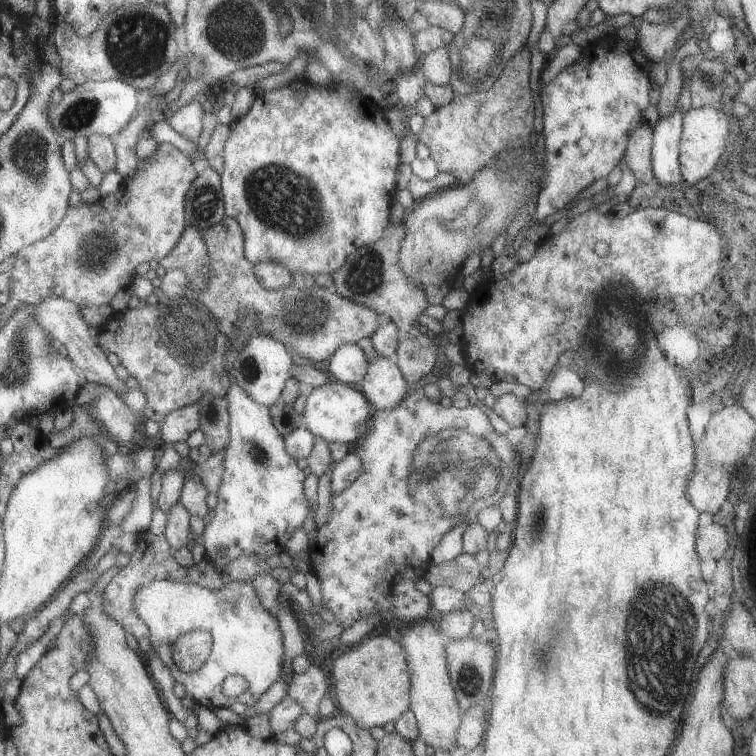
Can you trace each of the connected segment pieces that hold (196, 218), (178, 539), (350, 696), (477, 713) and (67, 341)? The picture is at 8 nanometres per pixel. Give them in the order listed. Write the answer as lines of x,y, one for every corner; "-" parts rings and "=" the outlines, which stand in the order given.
205,168
185,194
185,222
199,232
215,226
225,218
221,176
213,168
=
177,502
169,512
167,512
167,526
163,530
163,536
169,544
171,556
185,546
191,546
191,522
189,522
189,512
185,510
185,506
181,506
181,502
=
371,632
359,644
353,644
333,656
331,684
339,712
349,714
357,726
371,730
385,722
397,722
409,710
411,678
407,670
407,656
399,642
393,642
385,632
=
481,704
471,706
463,714
461,724
459,724
459,730
457,730
457,736
455,736
455,740
457,740
457,752
469,752
479,742
483,742
485,728
487,728
487,720
485,720
485,714
483,714
=
45,298
43,302
39,302
37,306
33,306
33,316
37,320
37,324
59,344
59,348
63,350
63,354
71,360
71,366
87,380
87,382
93,382
93,384
99,384
99,386
107,386
115,400
117,396
123,392
127,392
125,388
125,382
117,378
117,374
113,372
113,366
107,362
101,346
97,344
97,338
93,334
93,328
81,318
81,308
69,300
63,300
63,298

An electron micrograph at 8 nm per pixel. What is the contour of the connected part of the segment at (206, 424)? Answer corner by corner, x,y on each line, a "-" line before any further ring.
207,394
199,402
201,406
201,426
203,432
203,446
211,450
211,454
221,452
229,442
229,408
225,398

